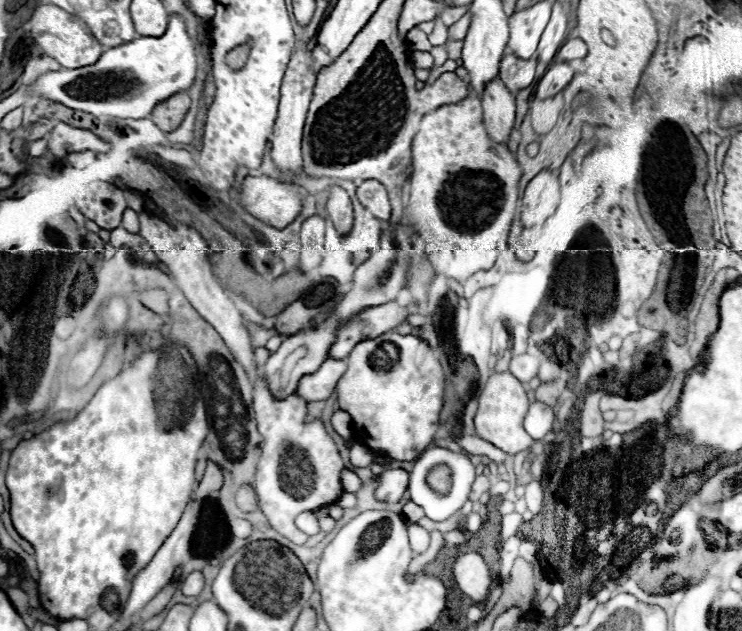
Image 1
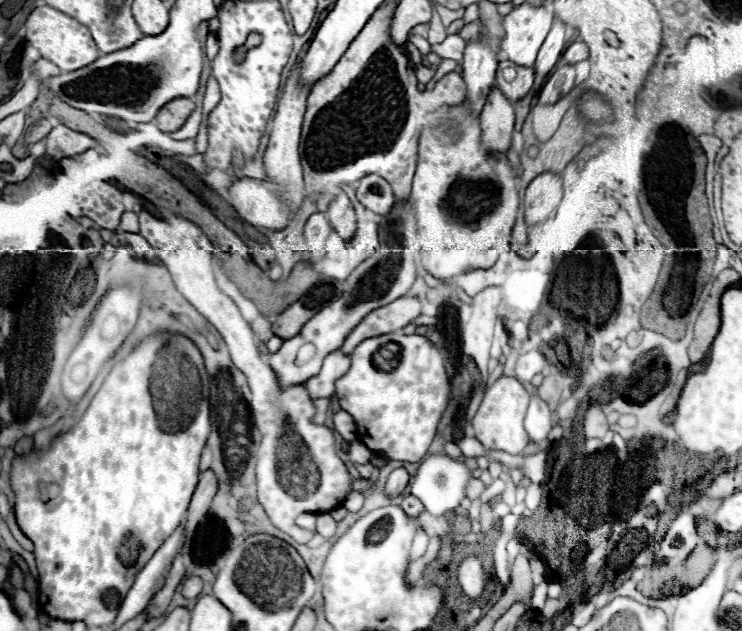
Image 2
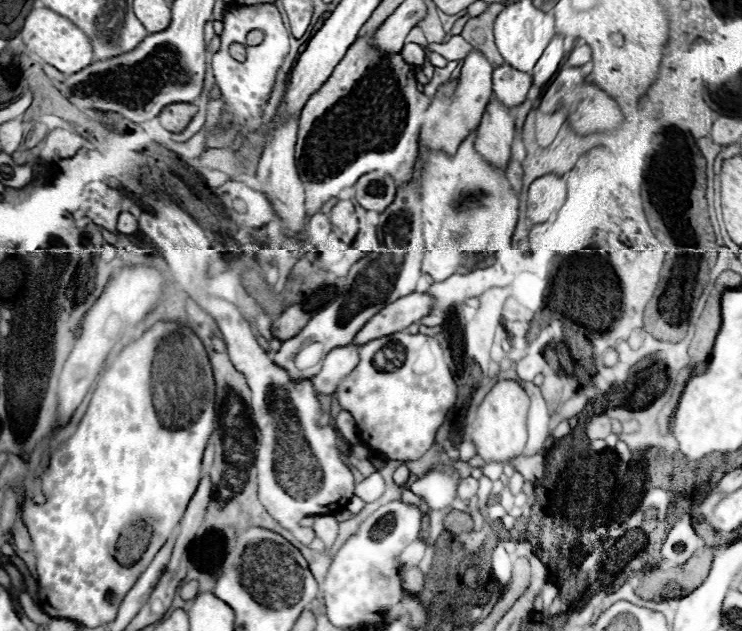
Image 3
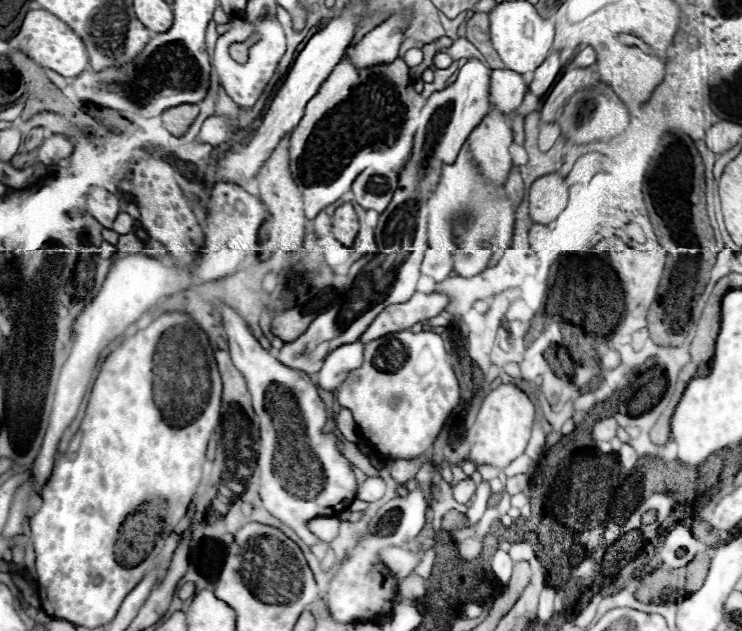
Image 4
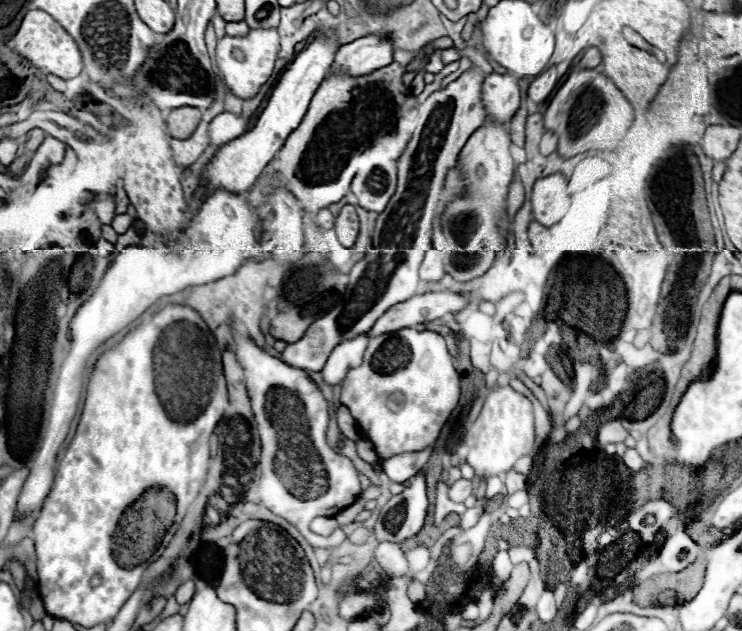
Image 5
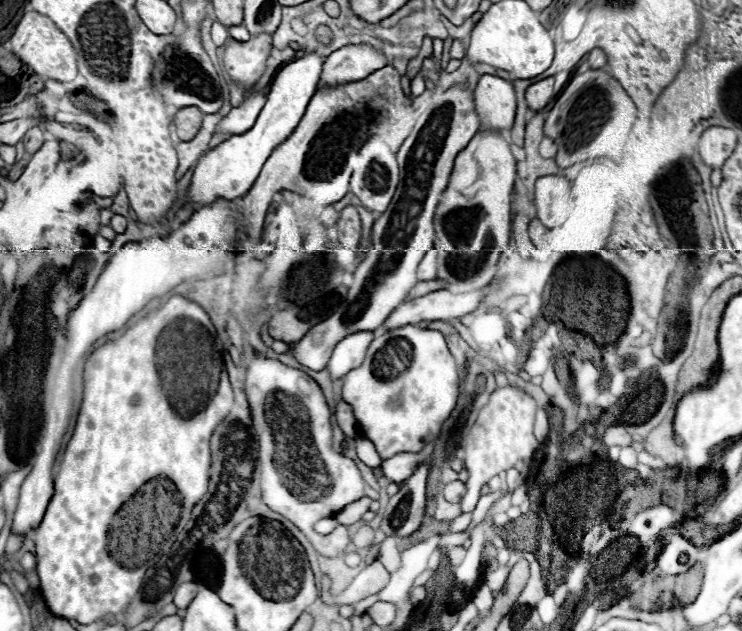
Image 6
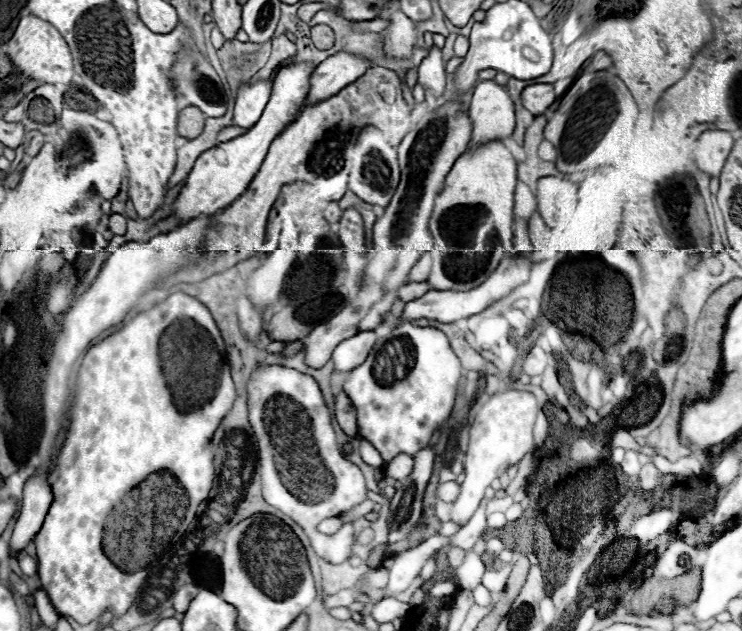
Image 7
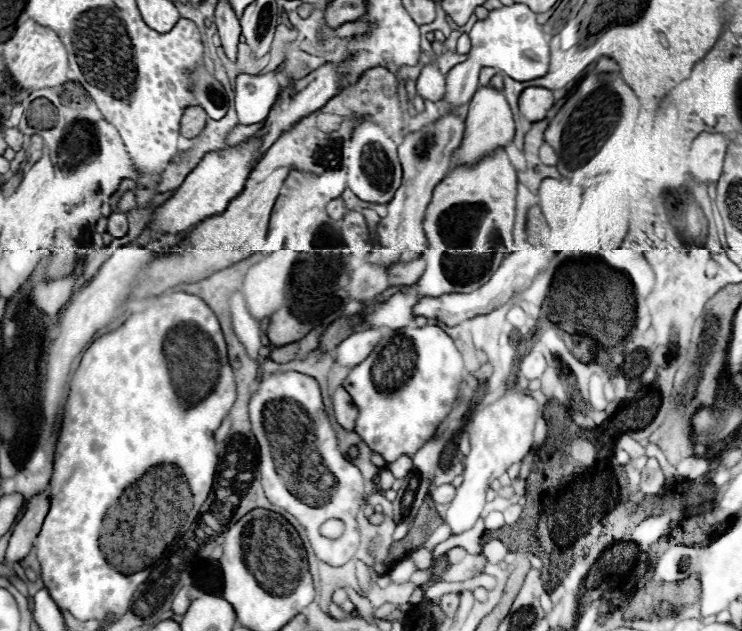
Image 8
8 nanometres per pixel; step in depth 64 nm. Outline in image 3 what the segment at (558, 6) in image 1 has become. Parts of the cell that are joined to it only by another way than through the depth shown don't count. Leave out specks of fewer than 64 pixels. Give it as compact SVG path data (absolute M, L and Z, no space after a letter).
M554 34L554 38L550 40L544 54L540 56L540 60L534 66L534 72L532 72L534 86L544 88L548 84L548 80L554 76L554 72L558 70L562 58L564 58L564 38L560 34Z

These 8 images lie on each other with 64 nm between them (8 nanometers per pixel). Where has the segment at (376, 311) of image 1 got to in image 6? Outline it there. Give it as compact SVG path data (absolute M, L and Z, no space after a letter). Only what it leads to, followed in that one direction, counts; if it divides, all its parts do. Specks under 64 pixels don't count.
M436 290L420 298L412 298L386 318L384 326L388 330L406 326L406 324L418 324L422 320L450 320L450 318L462 318L464 314L472 312L480 300L484 298L484 290L474 290L466 294L452 294L448 290Z

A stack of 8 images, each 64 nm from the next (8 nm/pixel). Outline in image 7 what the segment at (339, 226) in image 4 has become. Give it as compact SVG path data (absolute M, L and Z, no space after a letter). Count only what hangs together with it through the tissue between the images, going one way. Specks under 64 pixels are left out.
M346 208L340 218L338 240L342 242L346 252L362 254L364 252L364 224L362 216L354 208Z

